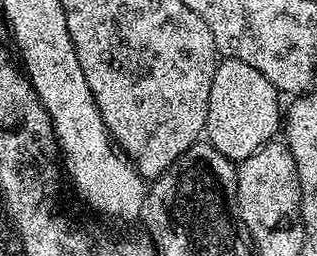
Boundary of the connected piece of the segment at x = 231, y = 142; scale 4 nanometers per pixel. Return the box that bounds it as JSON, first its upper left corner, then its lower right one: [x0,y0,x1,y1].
[205,58,284,164]

